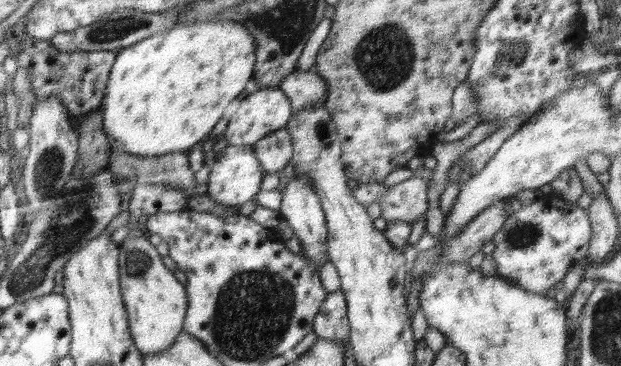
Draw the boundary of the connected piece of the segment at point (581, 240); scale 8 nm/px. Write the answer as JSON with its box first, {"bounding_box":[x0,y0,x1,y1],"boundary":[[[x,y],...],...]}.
{"bounding_box":[491,196,592,294],"boundary":[[[511,196],[509,201],[503,200],[501,204],[504,202],[508,202],[507,220],[492,238],[496,246],[491,253],[497,263],[496,273],[515,286],[546,294],[589,250],[592,228],[586,210],[563,199],[522,204]]]}

